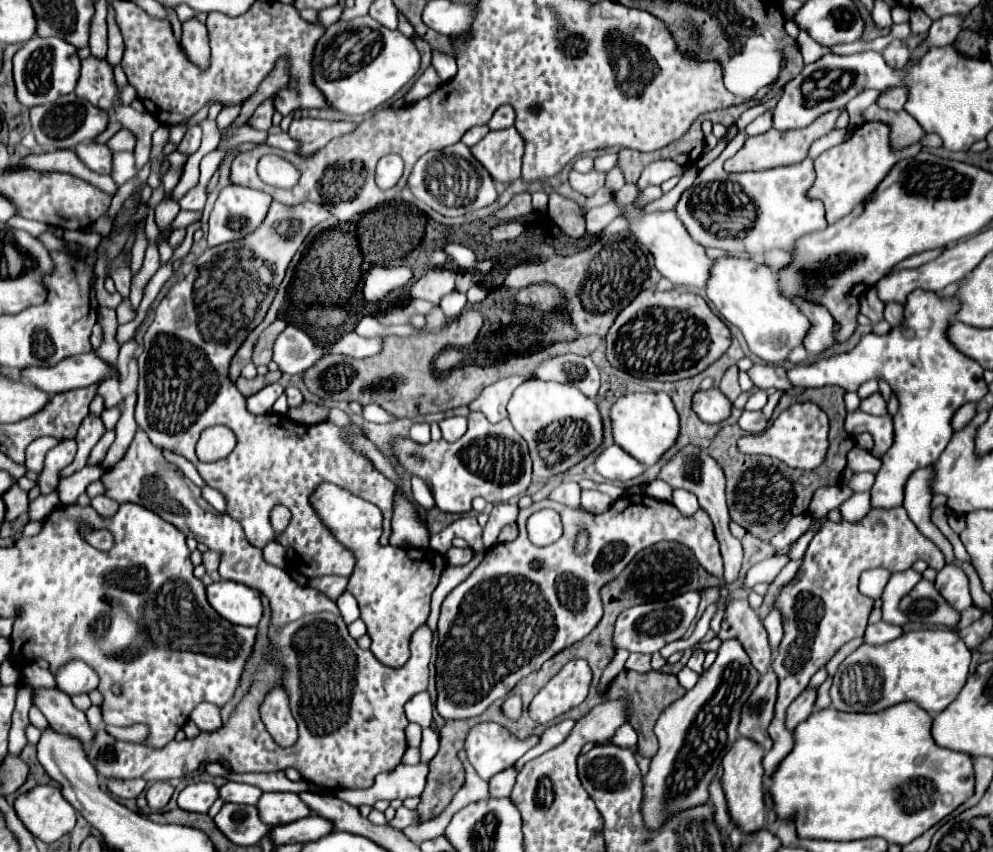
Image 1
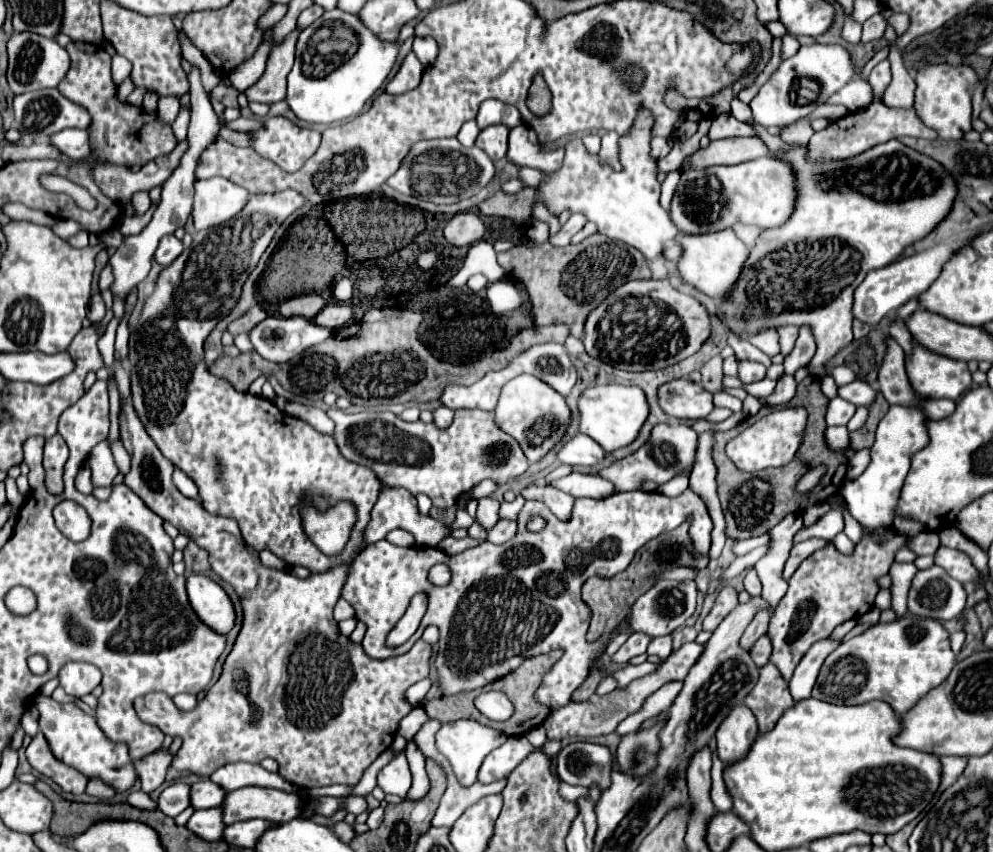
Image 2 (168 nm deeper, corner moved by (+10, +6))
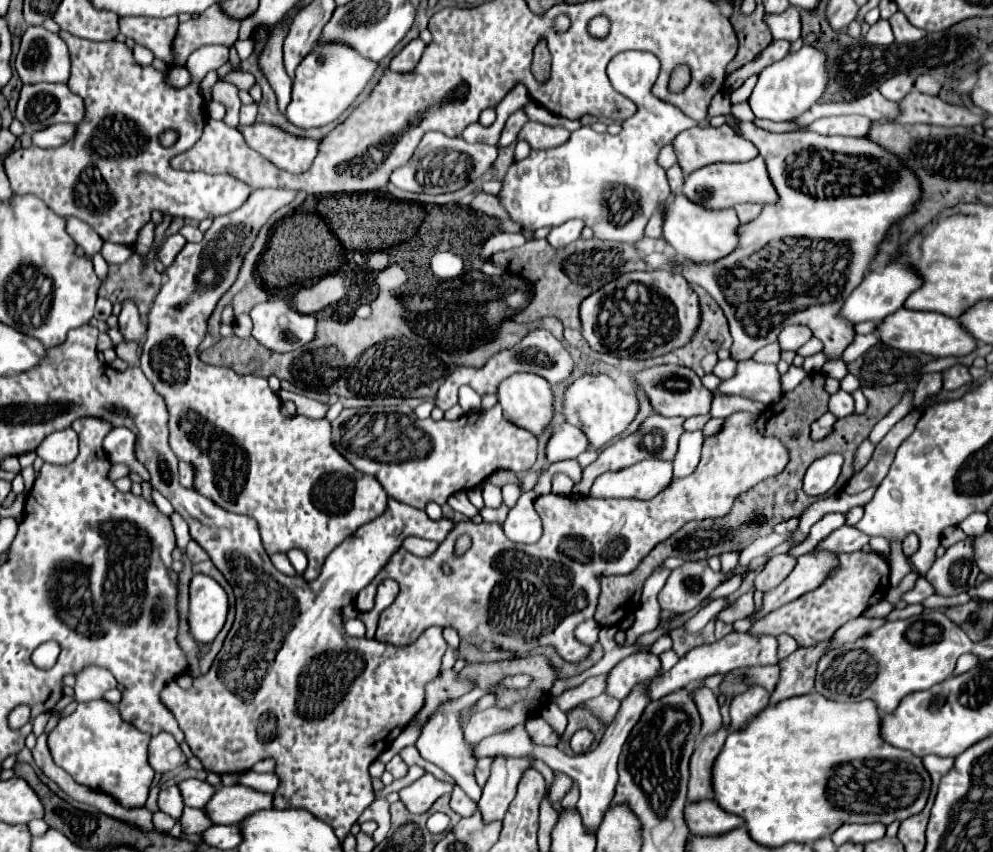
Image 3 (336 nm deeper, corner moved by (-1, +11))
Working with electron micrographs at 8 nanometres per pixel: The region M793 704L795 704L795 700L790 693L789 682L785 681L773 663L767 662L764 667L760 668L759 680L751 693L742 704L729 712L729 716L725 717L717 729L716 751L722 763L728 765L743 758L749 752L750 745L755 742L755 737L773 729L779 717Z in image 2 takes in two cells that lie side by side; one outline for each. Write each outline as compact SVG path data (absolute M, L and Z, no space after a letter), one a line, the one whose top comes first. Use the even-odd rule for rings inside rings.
M767 662L760 668L759 680L743 701L753 711L759 728L758 734L765 734L777 724L779 717L795 700L789 690L789 682L785 681L779 669Z
M739 704L719 725L716 732L716 751L724 765L738 761L749 752L758 737L758 724L753 711Z

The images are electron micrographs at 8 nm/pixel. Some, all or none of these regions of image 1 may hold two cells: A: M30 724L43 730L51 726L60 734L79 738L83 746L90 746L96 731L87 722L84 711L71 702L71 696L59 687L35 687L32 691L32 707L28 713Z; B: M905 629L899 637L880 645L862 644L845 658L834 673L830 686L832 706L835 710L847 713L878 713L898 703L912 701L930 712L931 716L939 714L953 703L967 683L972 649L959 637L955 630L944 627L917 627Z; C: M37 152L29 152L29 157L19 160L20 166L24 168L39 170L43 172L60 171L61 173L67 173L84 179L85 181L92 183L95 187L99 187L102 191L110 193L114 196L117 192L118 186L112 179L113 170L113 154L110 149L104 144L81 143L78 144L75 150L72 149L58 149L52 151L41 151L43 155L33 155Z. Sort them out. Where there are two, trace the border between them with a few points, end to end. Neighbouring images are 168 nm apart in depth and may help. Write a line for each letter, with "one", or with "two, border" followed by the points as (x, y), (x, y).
A: two, border (32, 706), (44, 716), (49, 725)
B: one
C: two, border (75, 150), (78, 158), (89, 168), (100, 174), (111, 176)

